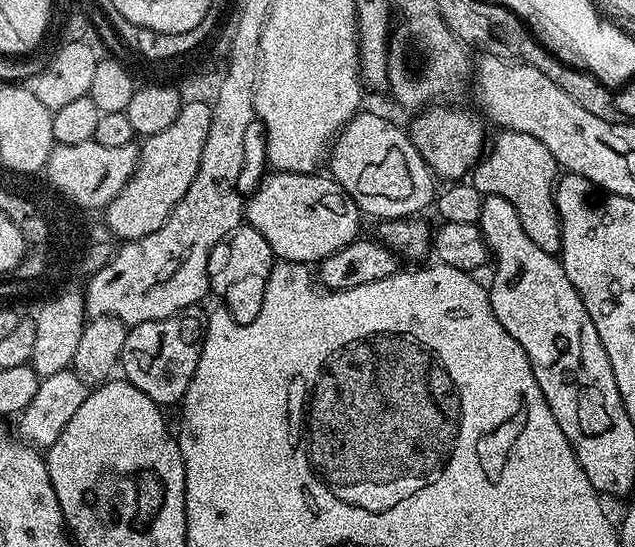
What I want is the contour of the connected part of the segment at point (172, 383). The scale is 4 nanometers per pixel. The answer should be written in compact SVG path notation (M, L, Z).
M200 306L188 307L171 317L143 321L126 330L119 360L120 370L125 370L122 371L124 378L135 385L135 389L147 393L147 397L159 405L180 404L191 385L191 377L195 377L207 322L206 312L201 310Z

